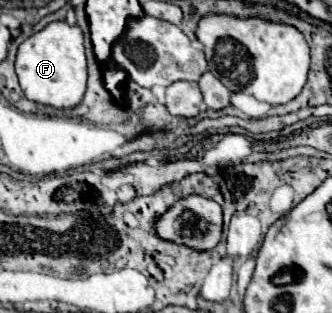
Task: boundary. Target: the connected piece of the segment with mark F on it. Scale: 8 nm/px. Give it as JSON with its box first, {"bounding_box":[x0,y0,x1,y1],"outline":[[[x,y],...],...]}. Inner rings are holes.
{"bounding_box":[16,21,86,109],"outline":[[[54,21],[40,33],[34,33],[18,47],[16,75],[26,99],[56,109],[74,109],[86,93],[86,55],[80,27]]]}

